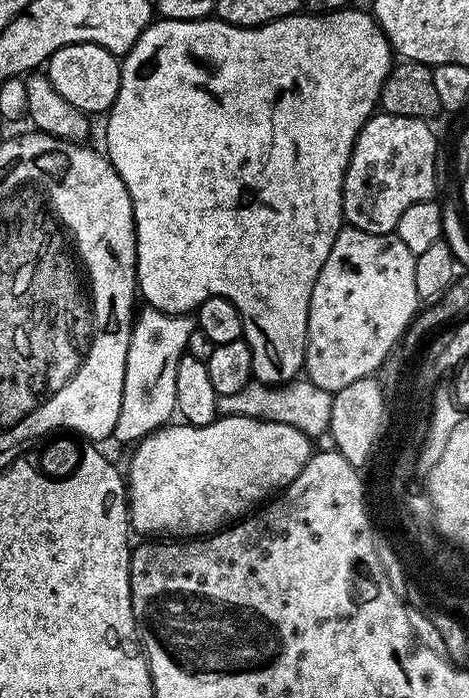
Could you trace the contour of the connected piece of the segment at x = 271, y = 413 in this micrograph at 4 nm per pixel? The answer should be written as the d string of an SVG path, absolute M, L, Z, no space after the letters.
M297 378L285 385L269 385L253 380L237 394L219 396L218 414L223 416L252 417L255 420L282 422L302 430L310 438L329 431L333 410L333 393L321 390L306 378Z

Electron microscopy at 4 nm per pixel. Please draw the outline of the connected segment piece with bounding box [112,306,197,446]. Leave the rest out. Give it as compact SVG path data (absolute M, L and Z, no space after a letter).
M147 306L135 313L130 350L126 354L122 408L112 431L115 439L120 439L127 446L135 445L173 419L176 412L174 377L178 374L178 362L188 351L190 334L196 327L195 319L188 314L175 316Z

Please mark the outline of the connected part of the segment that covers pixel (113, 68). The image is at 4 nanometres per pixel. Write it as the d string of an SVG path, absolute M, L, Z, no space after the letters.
M71 44L62 46L48 59L46 75L54 90L70 102L70 106L78 106L78 110L89 114L107 113L116 101L120 89L121 61L113 53L107 52L97 44Z

